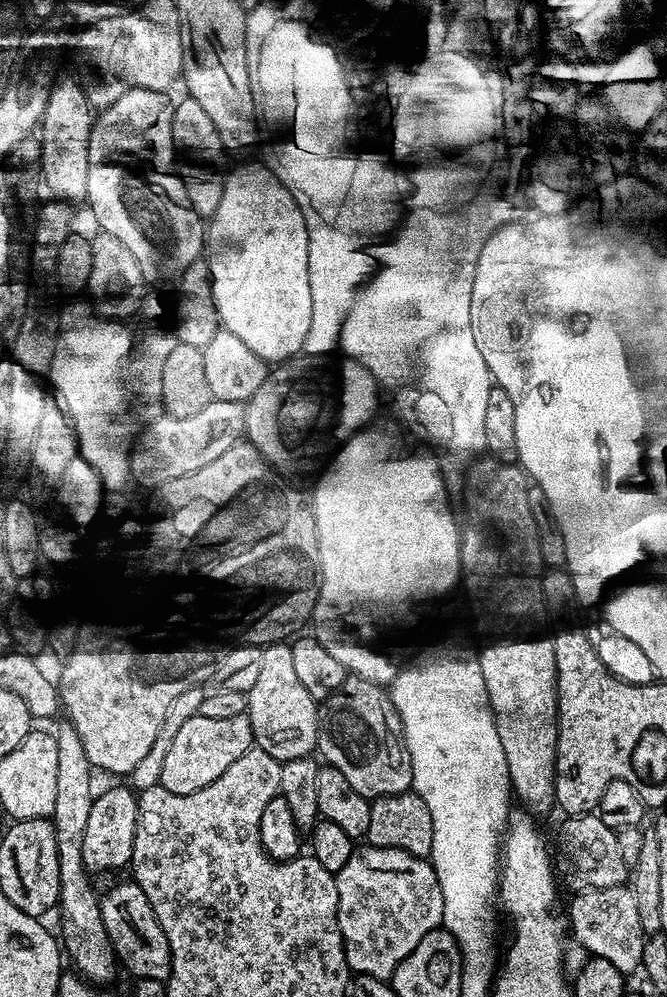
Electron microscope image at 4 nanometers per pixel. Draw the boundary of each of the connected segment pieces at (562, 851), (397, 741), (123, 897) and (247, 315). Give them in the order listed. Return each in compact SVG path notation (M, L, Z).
M599 815L568 816L556 836L554 848L554 868L559 879L569 888L569 893L588 892L591 888L613 888L619 884L627 885L630 880L630 866L622 859L622 850L618 846L617 829L606 826Z
M349 675L339 692L330 694L319 705L318 738L316 746L319 755L324 755L323 763L330 768L342 770L342 775L350 781L350 786L358 790L370 802L380 796L402 794L412 786L412 763L408 747L404 745L404 734L400 726L400 716L392 701L389 689L383 684L375 684L361 676Z
M134 882L116 884L108 893L103 893L100 901L102 922L116 952L117 961L132 971L133 977L158 978L167 981L172 974L170 942L162 934L162 926L142 890Z
M267 163L260 164L240 164L224 178L224 189L222 198L218 202L218 210L210 217L206 224L206 259L210 266L212 275L212 289L214 290L214 306L220 315L220 323L234 338L242 341L242 346L246 346L258 358L269 362L287 362L299 357L304 352L306 334L310 331L310 314L312 313L312 303L310 302L310 274L308 273L308 227L304 221L302 210L298 202L294 202L294 194L282 186L282 182L268 167Z

